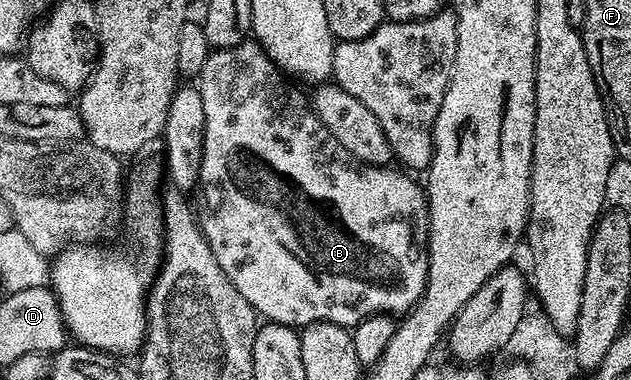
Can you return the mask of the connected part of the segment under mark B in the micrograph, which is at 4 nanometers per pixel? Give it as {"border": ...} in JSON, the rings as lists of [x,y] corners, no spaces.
{"border":[[[250,39],[230,48],[215,48],[198,73],[196,87],[200,91],[200,100],[204,102],[204,159],[198,176],[202,189],[200,224],[208,247],[212,247],[212,255],[216,255],[216,263],[220,263],[224,275],[228,275],[236,291],[248,299],[259,318],[276,325],[305,327],[317,321],[331,321],[337,325],[355,327],[366,317],[409,313],[424,295],[428,279],[426,244],[430,234],[430,216],[425,188],[419,182],[417,185],[409,172],[396,173],[388,167],[355,161],[349,151],[327,131],[324,123],[320,123],[307,98],[306,101],[302,98],[300,90],[290,89],[289,83],[262,47]]]}

